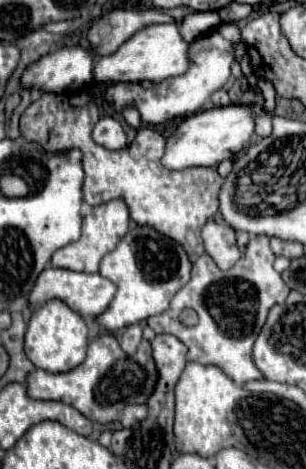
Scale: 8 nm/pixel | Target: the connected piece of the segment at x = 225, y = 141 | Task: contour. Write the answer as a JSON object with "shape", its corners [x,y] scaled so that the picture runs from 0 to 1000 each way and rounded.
{"shape":[[[735,226],[644,239],[605,252],[546,294],[526,345],[552,362],[598,362],[618,354],[709,354],[722,341],[768,337],[807,311],[827,286],[827,252],[833,239],[807,226]]]}

